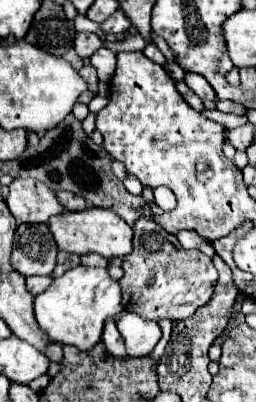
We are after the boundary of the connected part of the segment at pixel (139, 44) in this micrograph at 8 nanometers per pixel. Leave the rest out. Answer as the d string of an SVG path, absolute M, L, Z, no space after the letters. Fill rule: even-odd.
M136 34L136 36L128 36L128 38L124 38L122 42L116 42L116 44L106 42L106 46L112 52L143 51L146 48L146 40L140 38L140 34Z

